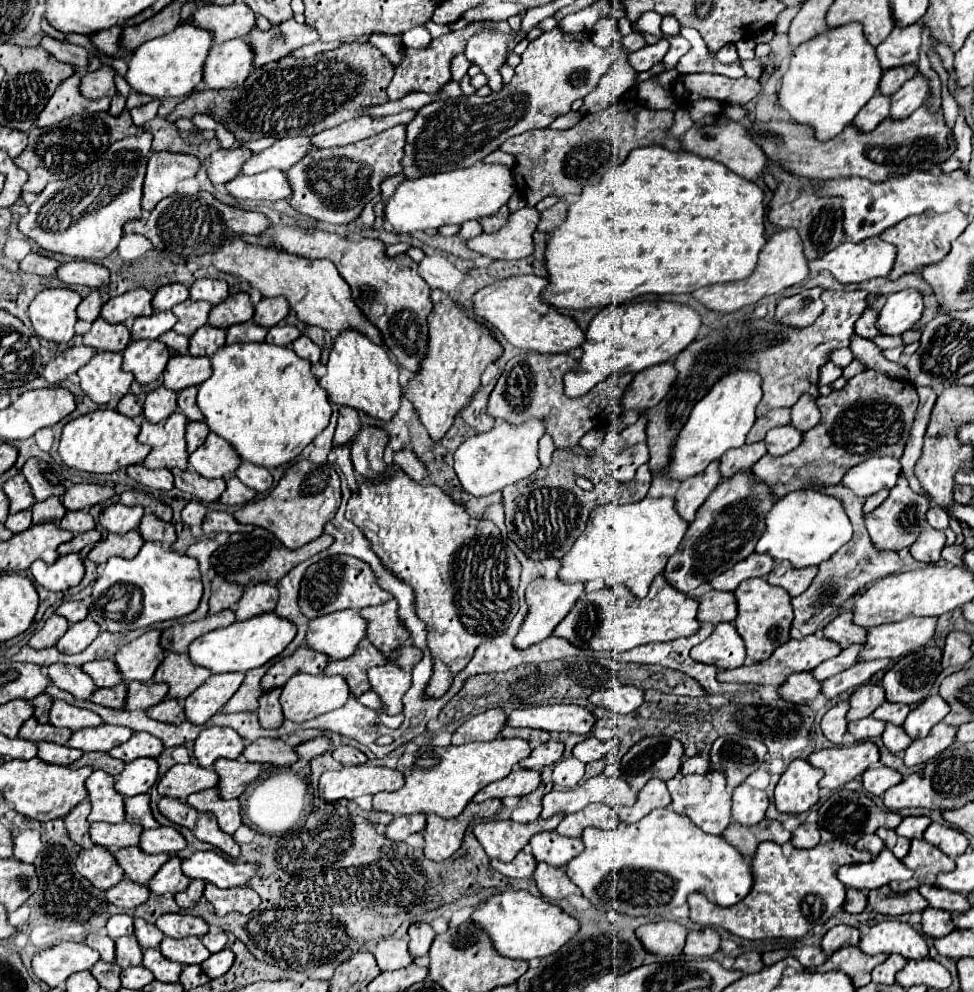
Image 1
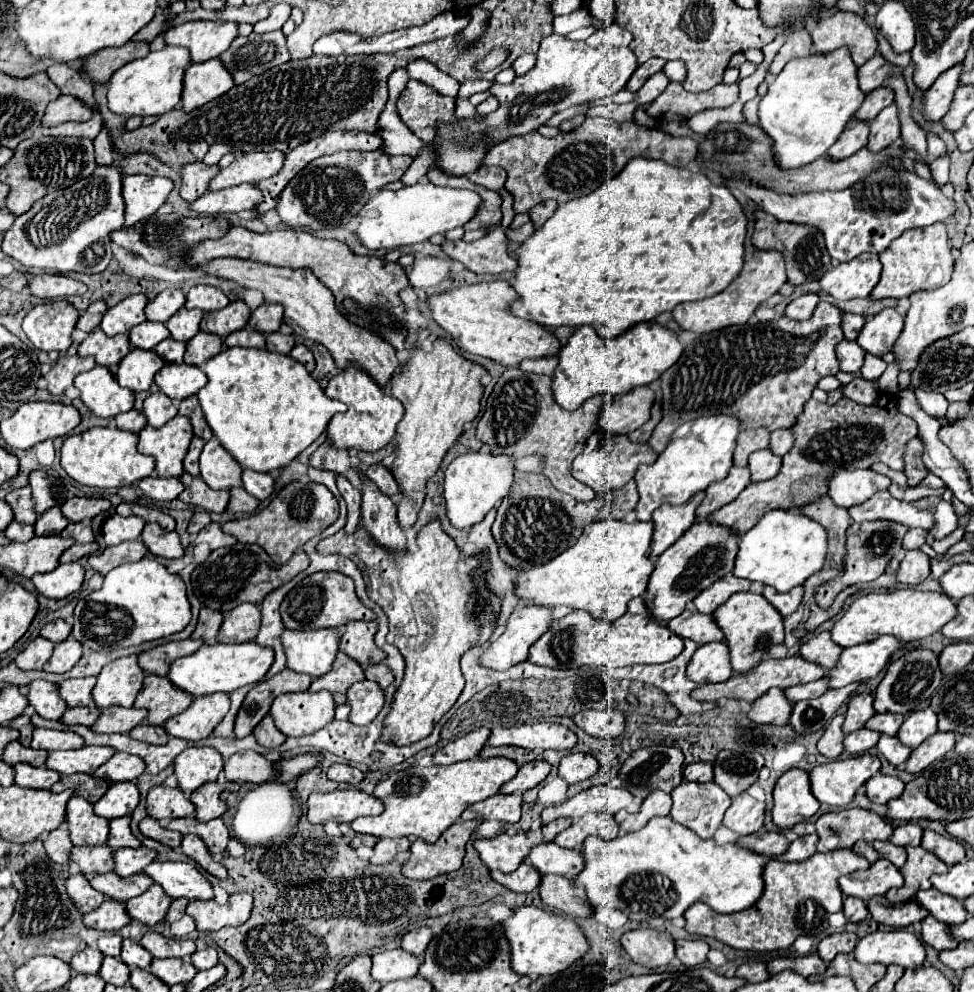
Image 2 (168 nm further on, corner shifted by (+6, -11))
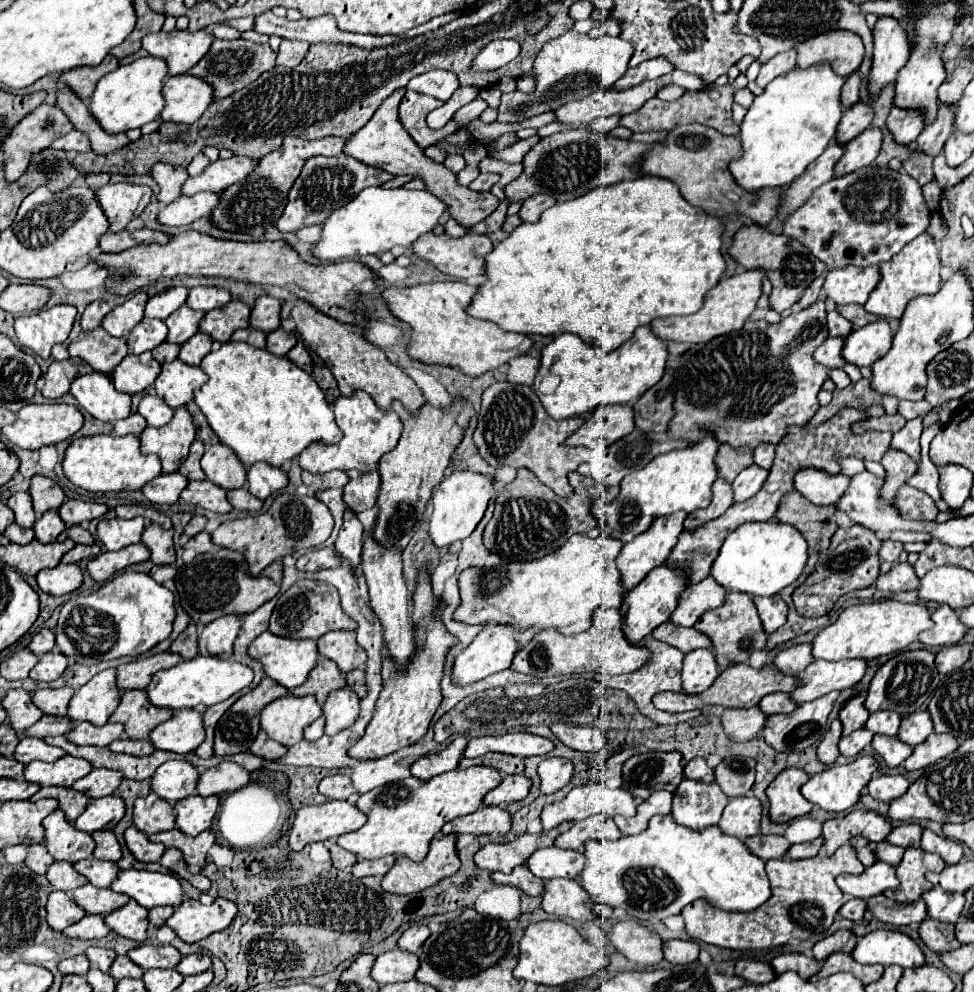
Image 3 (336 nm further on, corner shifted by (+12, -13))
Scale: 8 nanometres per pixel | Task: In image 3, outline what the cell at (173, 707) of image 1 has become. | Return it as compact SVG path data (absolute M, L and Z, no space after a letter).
M116 739L110 743L110 749L116 753L130 753L136 757L154 753L154 745L144 739Z

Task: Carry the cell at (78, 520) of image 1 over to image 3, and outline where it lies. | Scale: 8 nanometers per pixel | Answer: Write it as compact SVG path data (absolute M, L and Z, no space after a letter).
M72 525L68 531L65 530L62 532L56 540L62 542L68 537L70 537L74 543L84 543L84 545L92 545L92 543L94 543L94 537L92 537L86 529L82 529L80 525Z

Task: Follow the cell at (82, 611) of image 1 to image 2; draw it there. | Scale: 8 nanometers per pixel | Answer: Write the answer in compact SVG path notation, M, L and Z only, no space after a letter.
M56 619L56 621L48 623L40 631L40 637L48 639L52 643L62 643L64 639L68 639L68 635L70 635L70 625L66 621L62 621L62 619Z

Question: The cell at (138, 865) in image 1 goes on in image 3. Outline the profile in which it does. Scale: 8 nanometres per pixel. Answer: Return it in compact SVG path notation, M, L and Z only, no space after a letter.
M92 883L82 885L80 889L72 891L72 899L86 911L86 913L100 913L100 915L108 915L114 909L126 905L130 899L128 895L116 895L116 891L112 889L100 889L100 887L92 887Z

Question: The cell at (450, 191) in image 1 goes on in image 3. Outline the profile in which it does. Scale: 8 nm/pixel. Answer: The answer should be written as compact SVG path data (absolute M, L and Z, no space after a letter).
M368 187L356 195L346 207L336 209L320 227L322 237L314 247L314 255L322 261L350 259L358 255L380 255L396 245L410 247L424 233L434 231L440 225L440 217L448 211L448 205L430 191L408 191Z

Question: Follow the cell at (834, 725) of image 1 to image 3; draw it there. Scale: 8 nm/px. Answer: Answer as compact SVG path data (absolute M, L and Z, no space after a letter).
M834 719L834 721L830 723L830 729L828 729L828 733L824 735L822 743L818 745L818 751L816 751L816 753L818 753L818 759L820 759L822 763L832 765L832 763L838 759L838 755L840 755L840 751L838 751L840 735L842 735L842 725L840 725L838 719Z

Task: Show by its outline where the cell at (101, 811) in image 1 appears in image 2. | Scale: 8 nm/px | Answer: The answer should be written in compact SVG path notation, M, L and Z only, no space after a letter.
M74 795L66 807L66 823L70 831L72 845L104 845L108 823L106 819L94 817L94 809L88 801Z

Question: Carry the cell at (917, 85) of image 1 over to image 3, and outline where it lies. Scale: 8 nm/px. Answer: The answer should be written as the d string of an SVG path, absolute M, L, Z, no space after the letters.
M868 127L866 131L862 131L856 139L852 139L846 145L842 159L836 163L834 169L836 175L846 175L872 165L872 161L880 153L880 145L882 145L882 131L878 127Z

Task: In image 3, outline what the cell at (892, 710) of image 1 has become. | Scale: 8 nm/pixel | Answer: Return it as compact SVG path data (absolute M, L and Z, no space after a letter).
M876 711L870 715L870 719L866 721L866 729L870 729L872 733L880 733L880 735L888 735L894 737L898 733L902 717L894 711Z

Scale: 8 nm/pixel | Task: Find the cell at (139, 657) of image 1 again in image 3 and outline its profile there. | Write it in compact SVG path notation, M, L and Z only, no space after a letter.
M104 669L74 693L68 705L68 717L72 721L104 725L116 711L118 703L120 689L116 687L116 669Z

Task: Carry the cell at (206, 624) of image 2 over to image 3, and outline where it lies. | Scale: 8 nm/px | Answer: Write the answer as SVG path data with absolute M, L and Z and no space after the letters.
M190 621L190 625L174 639L172 653L180 653L184 659L192 659L198 655L198 625Z

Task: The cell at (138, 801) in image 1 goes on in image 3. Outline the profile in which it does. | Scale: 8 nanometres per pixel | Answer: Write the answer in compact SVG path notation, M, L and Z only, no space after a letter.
M110 829L96 831L96 833L92 833L92 837L96 841L96 849L94 849L94 857L96 859L118 861L122 857L122 847L120 847L114 831L110 831Z

